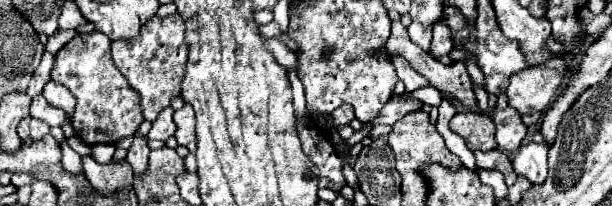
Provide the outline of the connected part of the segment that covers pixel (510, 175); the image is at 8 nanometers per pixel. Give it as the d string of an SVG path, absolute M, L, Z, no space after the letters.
M494 148L494 150L490 150L490 152L478 150L478 152L474 152L474 154L476 154L476 164L478 164L478 168L500 170L500 172L504 174L504 178L506 178L506 184L508 184L508 186L514 184L516 172L514 172L514 168L512 168L512 164L510 164L510 158L508 158L500 148Z

